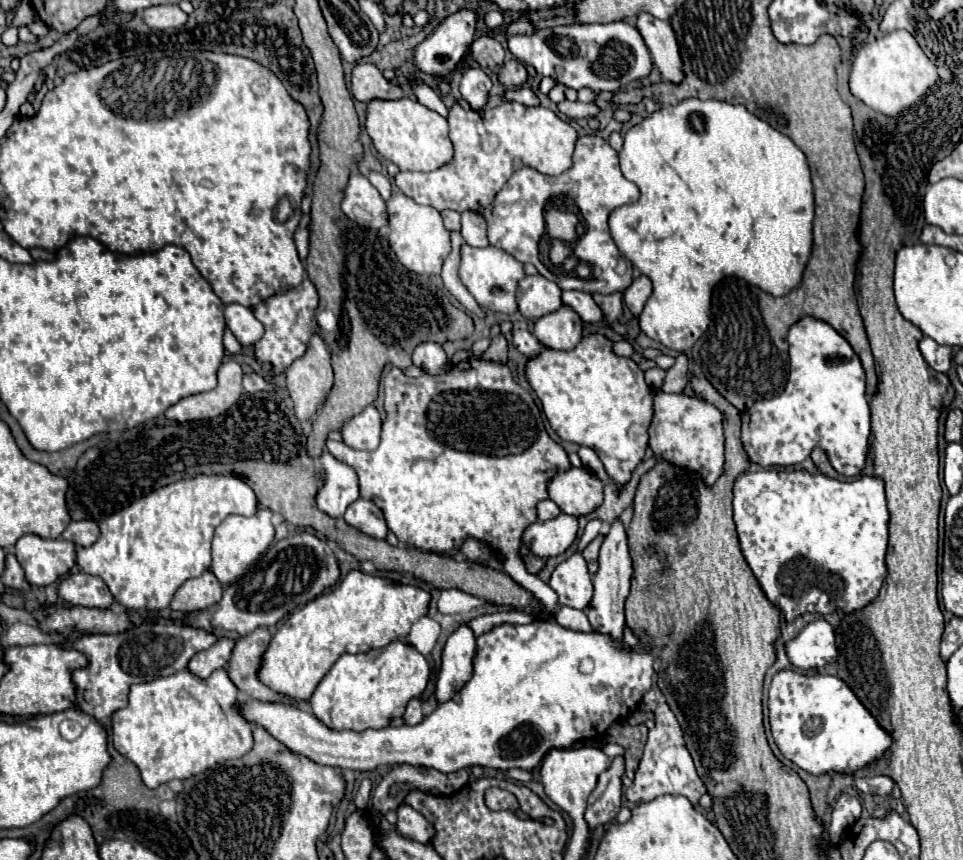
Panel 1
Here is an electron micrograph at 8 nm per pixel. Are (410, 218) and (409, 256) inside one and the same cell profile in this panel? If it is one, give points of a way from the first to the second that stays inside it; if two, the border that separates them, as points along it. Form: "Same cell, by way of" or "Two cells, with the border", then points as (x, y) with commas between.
Same cell, by way of (413, 237)

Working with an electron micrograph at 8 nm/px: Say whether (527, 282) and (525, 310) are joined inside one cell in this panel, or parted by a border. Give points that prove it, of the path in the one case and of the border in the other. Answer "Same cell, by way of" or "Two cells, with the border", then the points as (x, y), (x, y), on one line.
Same cell, by way of (533, 279), (537, 289)

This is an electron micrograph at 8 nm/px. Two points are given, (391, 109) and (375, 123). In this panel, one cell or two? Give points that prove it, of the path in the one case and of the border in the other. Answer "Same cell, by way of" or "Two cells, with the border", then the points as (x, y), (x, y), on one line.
Same cell, by way of (385, 118)

